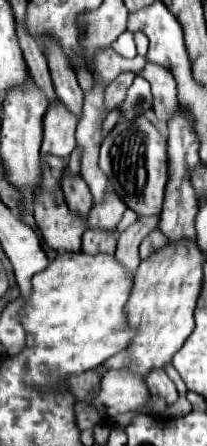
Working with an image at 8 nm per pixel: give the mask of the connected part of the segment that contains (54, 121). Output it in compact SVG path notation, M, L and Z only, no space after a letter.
M59 100L55 106L47 108L43 116L43 154L55 154L59 158L69 158L75 148L75 126L77 118Z

